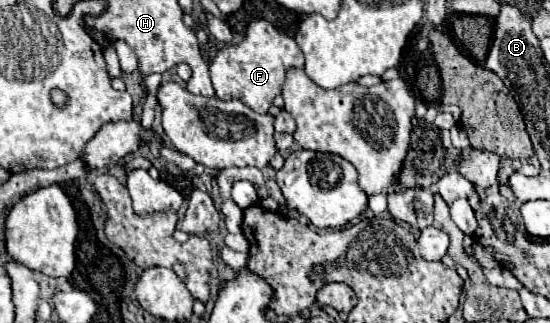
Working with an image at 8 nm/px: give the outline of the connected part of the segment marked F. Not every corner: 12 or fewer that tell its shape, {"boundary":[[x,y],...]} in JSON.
{"boundary":[[260,19],[218,49],[218,99],[266,113],[286,69],[302,65],[296,41]]}

